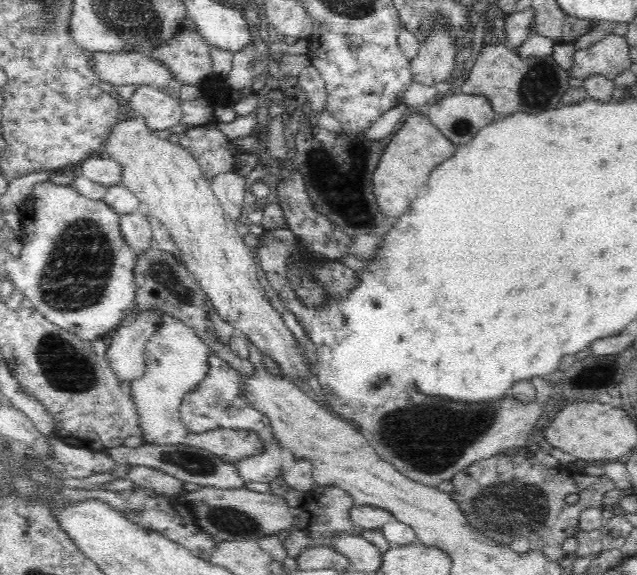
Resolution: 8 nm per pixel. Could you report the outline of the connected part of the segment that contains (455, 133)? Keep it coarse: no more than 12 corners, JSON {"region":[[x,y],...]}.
{"region":[[455,90],[423,109],[456,146],[500,118],[484,96]]}

